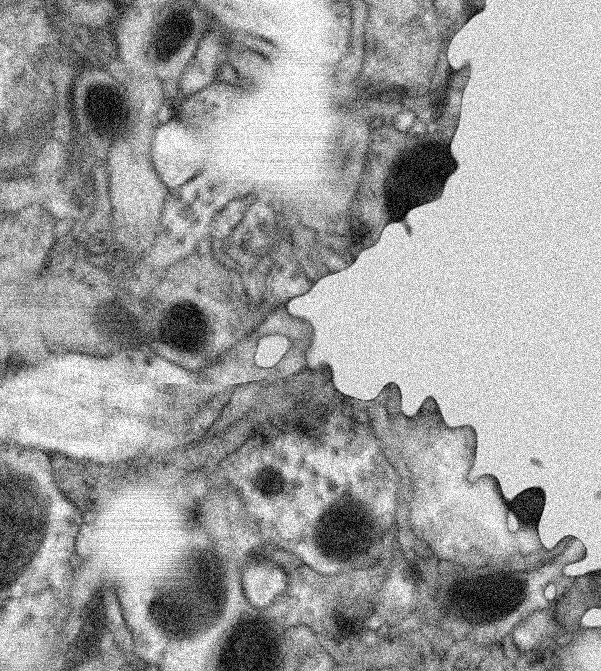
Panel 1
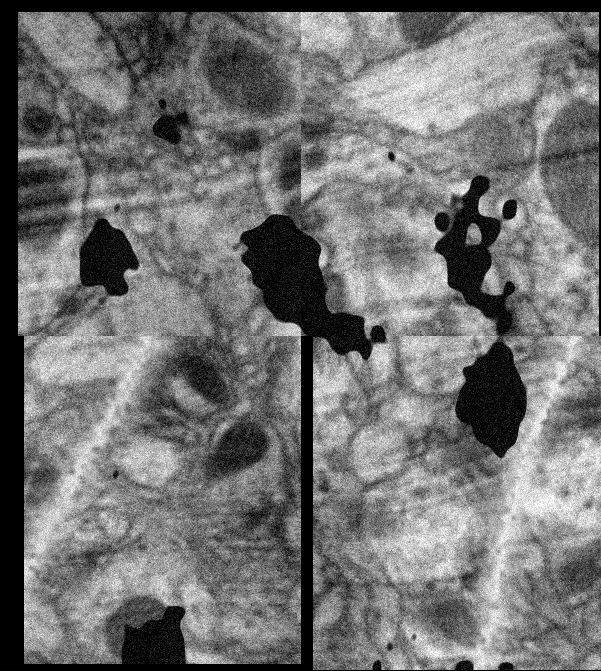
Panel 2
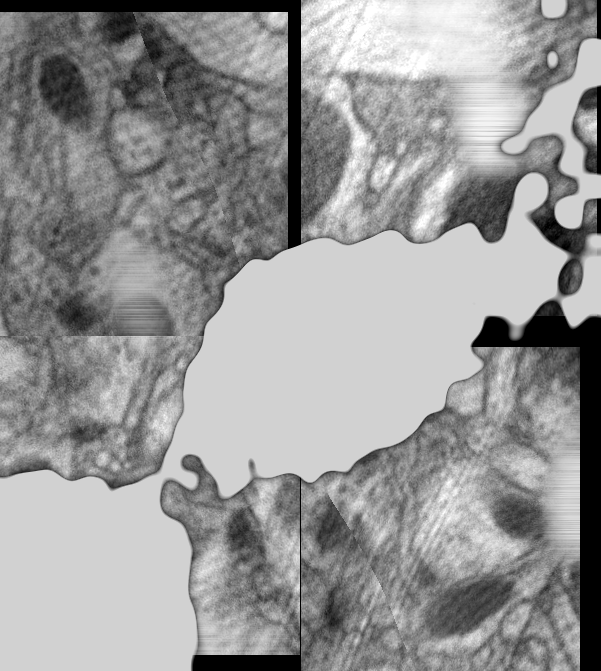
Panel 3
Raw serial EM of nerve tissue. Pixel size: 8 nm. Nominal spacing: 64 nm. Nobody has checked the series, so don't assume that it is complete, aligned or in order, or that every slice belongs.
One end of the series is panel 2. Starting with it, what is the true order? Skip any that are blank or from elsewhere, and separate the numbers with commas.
2, 3, 1

